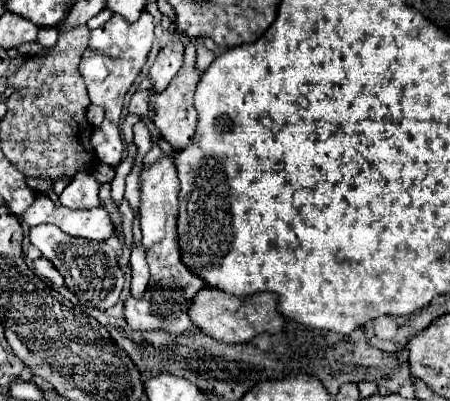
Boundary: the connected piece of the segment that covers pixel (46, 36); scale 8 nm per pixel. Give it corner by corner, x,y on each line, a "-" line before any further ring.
56,27
39,28
36,42
43,45
45,48
54,47
58,40
59,32

